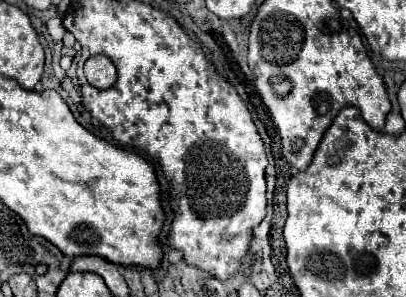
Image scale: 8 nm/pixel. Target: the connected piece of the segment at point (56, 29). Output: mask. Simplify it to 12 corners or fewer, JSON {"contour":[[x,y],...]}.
{"contour":[[59,17],[47,21],[47,31],[53,41],[59,41],[65,33]]}

